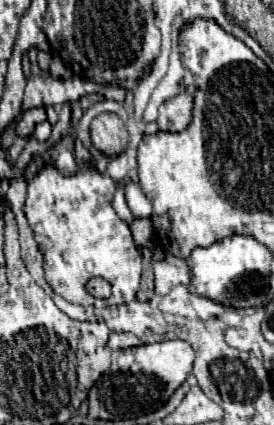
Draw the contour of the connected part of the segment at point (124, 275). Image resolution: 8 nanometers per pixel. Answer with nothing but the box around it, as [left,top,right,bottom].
[24,163,142,307]

